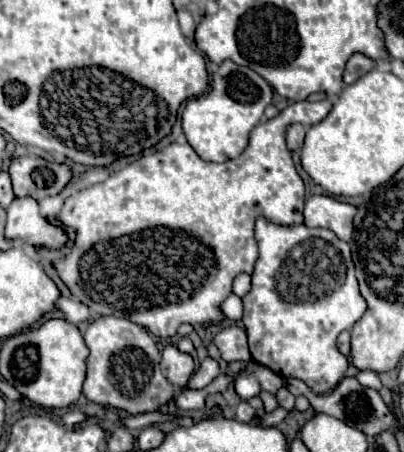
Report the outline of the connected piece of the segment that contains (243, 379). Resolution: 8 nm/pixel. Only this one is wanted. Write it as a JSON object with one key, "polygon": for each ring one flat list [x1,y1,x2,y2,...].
{"polygon":[[249,366,245,372,241,372,235,378,235,390,241,400,249,400,257,396,261,390,275,394,281,386,283,378,265,366]]}

